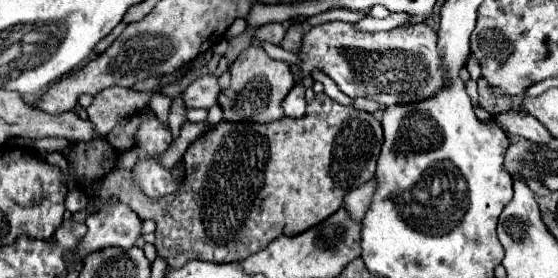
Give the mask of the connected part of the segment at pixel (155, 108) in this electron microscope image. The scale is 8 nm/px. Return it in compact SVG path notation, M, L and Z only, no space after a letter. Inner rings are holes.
M154 94L152 96L152 100L150 100L150 104L148 104L148 108L156 114L156 118L164 124L164 126L168 126L168 110L170 110L170 104L172 104L172 100L168 98L168 96L164 96L164 94Z

